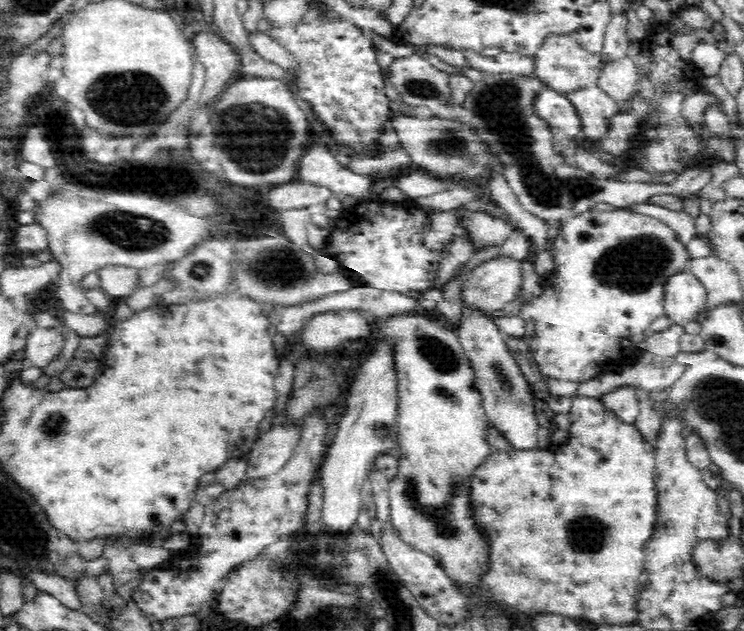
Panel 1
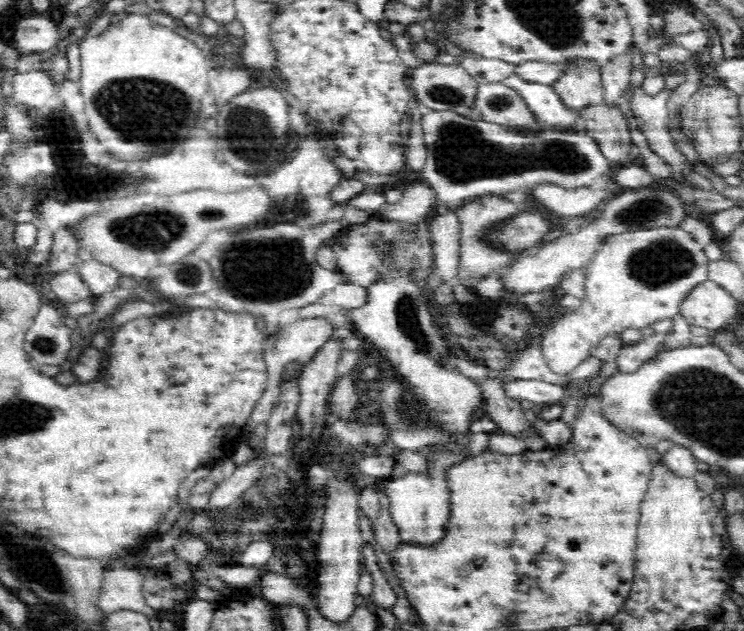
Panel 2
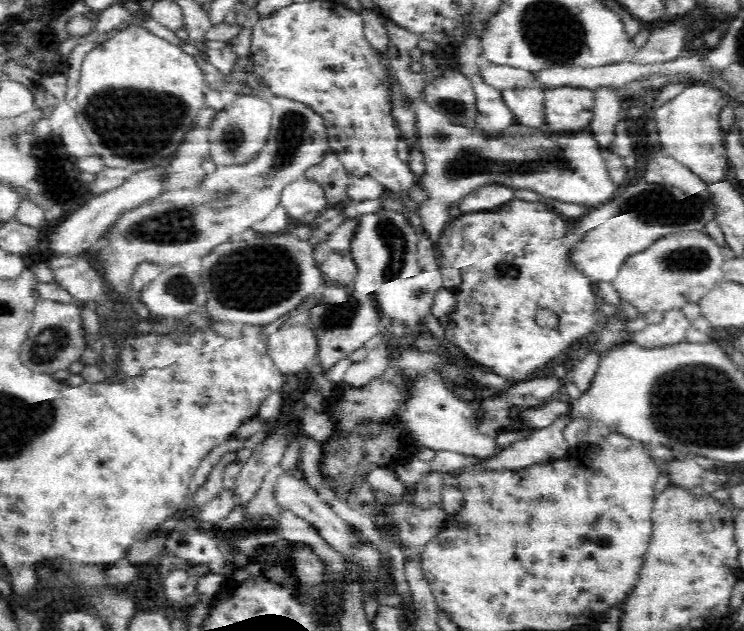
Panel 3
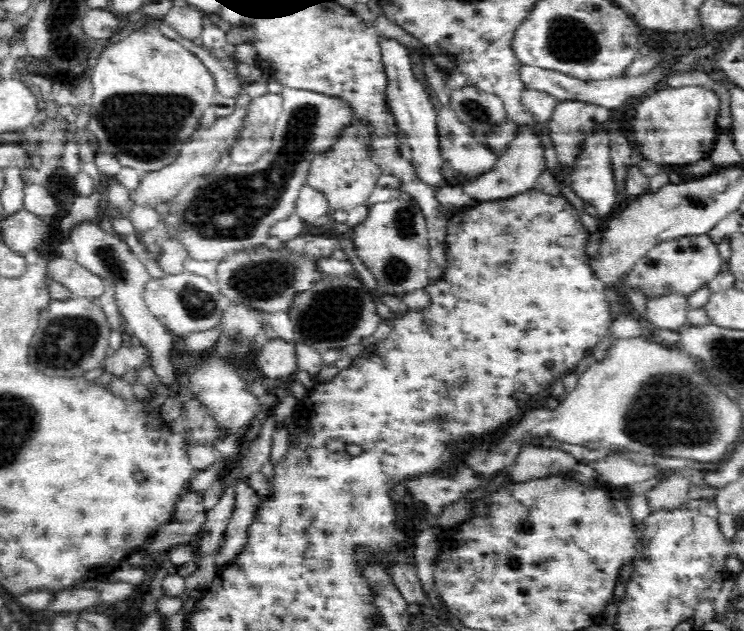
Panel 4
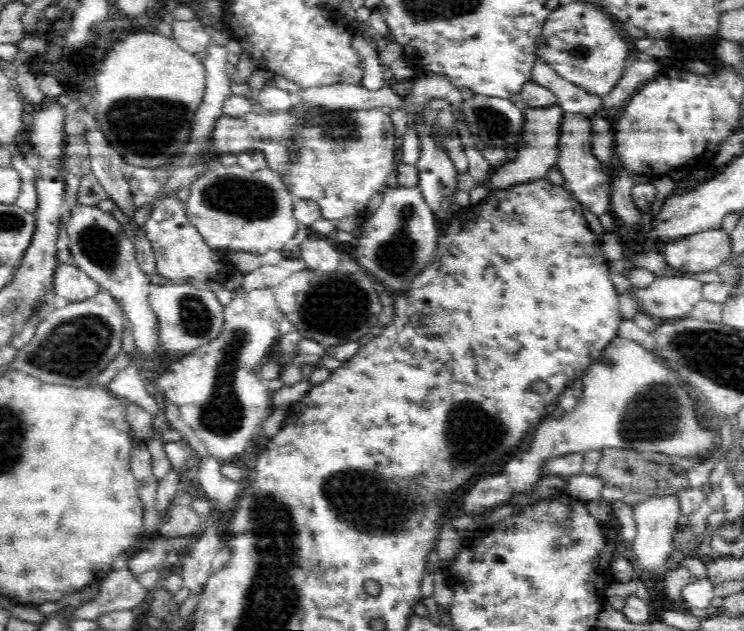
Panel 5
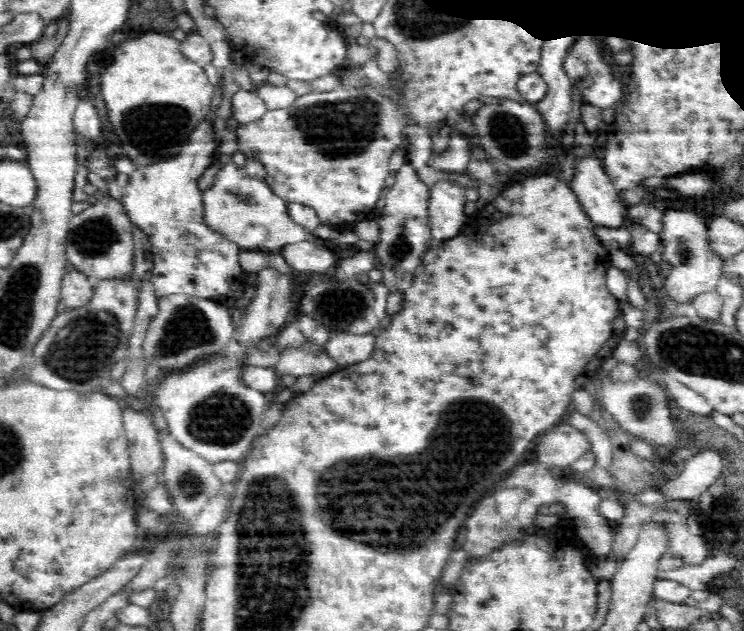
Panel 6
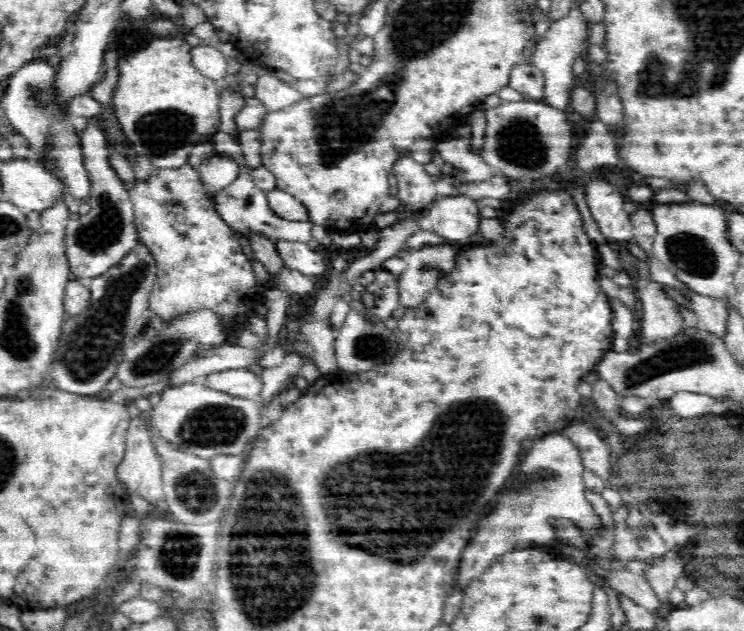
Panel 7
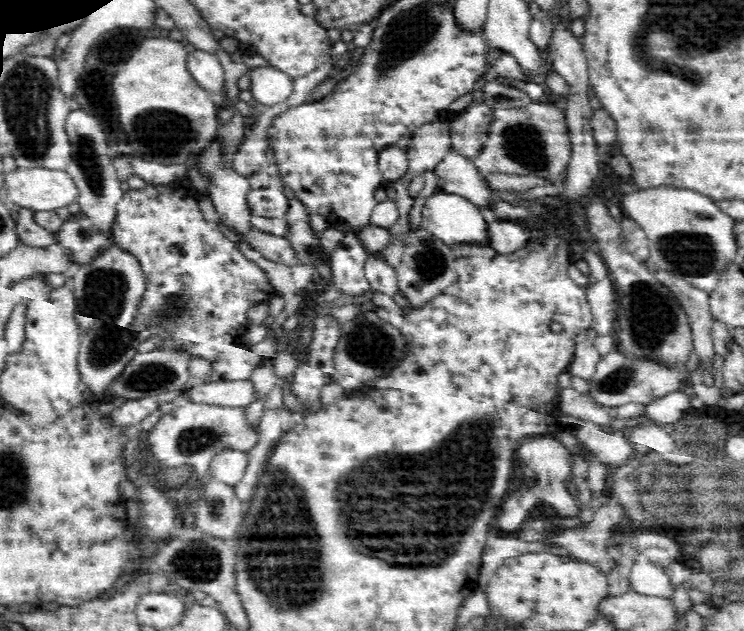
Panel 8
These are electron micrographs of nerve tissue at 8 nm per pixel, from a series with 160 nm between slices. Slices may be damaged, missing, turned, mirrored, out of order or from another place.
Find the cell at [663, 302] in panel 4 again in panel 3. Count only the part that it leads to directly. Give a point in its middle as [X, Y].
[673, 329]

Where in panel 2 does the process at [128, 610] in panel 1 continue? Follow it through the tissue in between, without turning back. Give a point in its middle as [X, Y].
[130, 630]

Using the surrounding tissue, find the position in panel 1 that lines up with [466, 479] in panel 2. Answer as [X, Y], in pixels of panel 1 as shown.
[475, 481]

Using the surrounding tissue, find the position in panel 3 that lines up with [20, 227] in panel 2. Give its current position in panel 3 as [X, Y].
[10, 230]

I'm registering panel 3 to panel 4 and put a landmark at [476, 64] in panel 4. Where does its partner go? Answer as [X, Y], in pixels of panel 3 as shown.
[466, 67]

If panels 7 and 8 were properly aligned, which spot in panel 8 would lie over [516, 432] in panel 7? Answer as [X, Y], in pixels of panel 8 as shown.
[528, 435]

